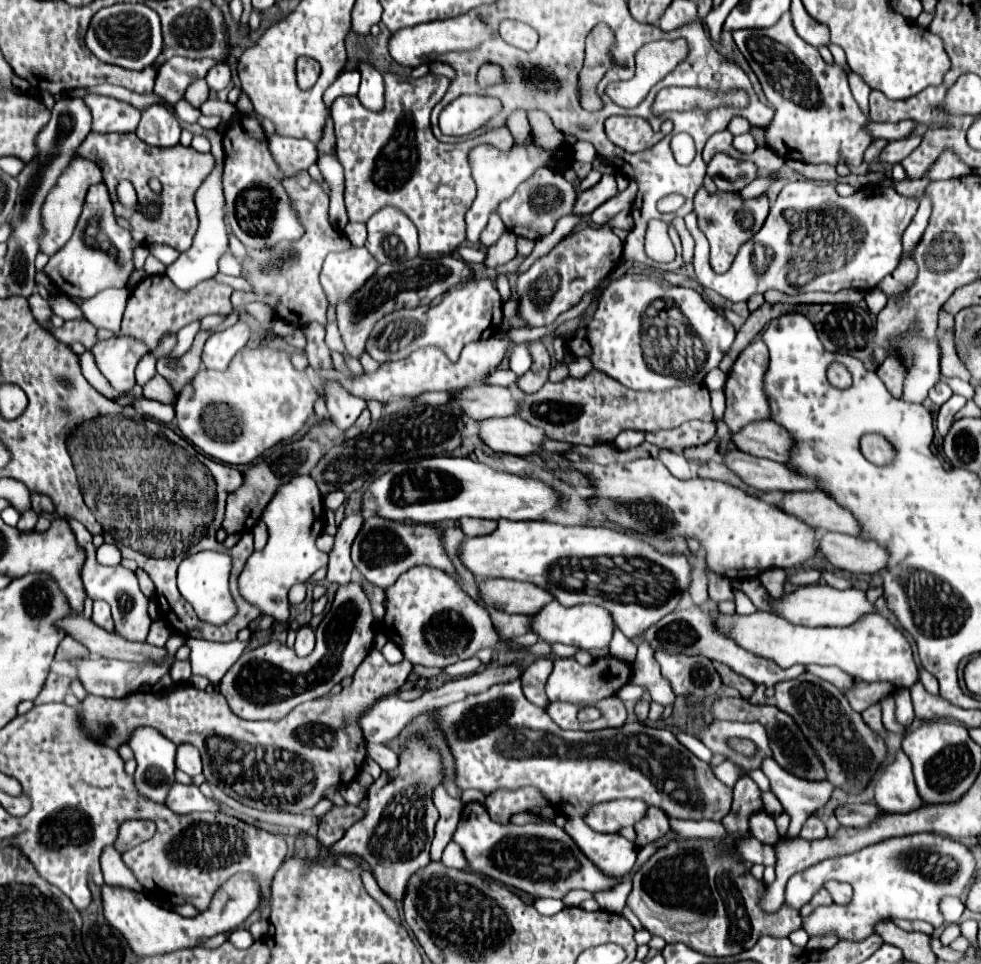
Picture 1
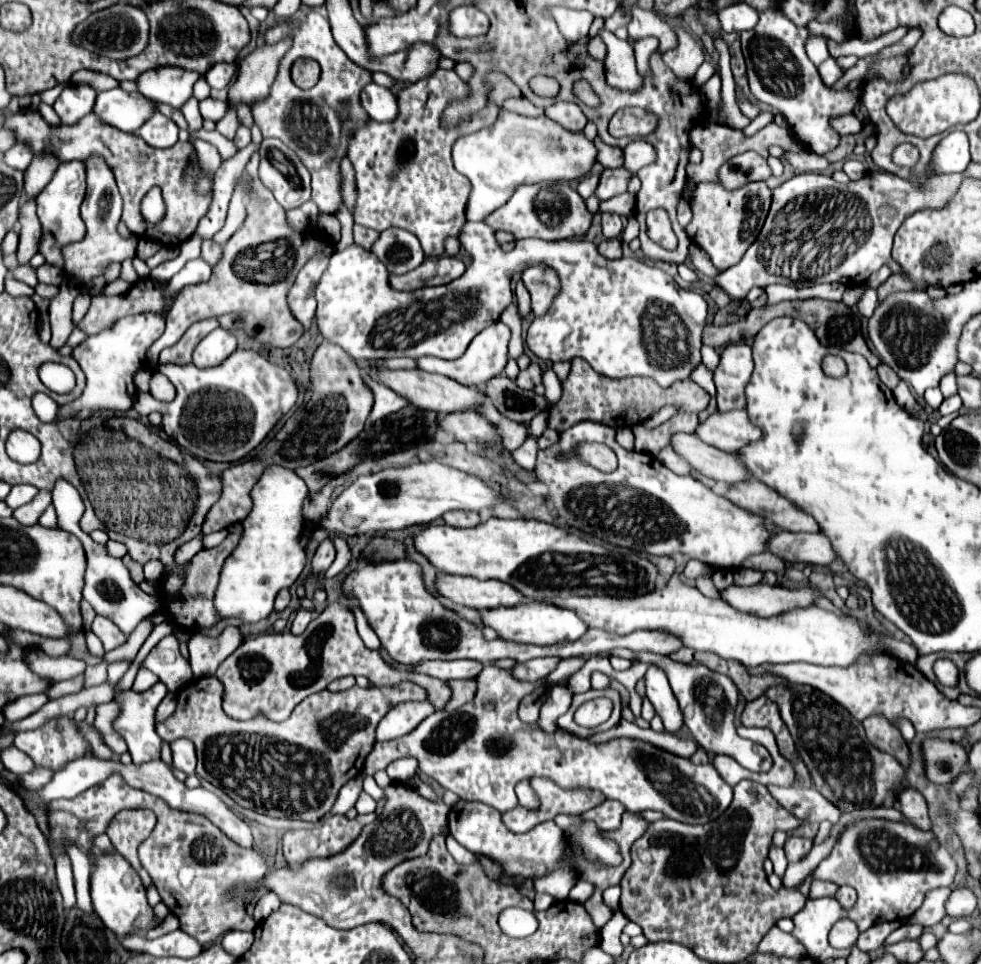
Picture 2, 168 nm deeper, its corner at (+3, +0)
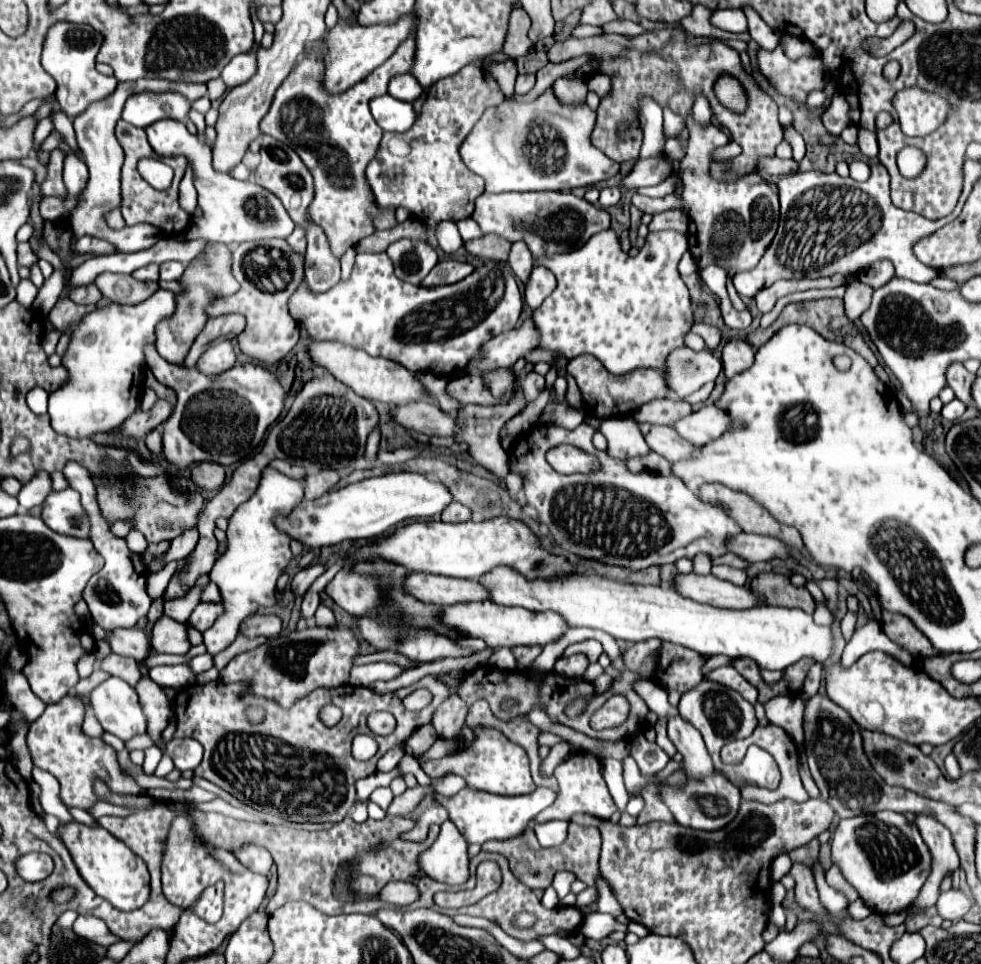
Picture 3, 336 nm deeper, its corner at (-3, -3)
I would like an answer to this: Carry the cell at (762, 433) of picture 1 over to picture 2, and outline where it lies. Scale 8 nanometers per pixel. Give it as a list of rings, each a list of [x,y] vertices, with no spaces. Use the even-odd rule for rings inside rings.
[[[729,410],[729,414],[711,414],[697,426],[695,436],[723,452],[737,452],[745,444],[759,440],[763,434],[749,422],[745,410]]]

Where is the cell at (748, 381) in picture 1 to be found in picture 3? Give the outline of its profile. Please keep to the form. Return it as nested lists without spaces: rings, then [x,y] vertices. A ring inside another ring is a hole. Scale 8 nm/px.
[[[731,339],[723,347],[723,373],[725,373],[725,381],[729,381],[731,377],[747,371],[753,365],[753,357],[755,357],[755,349],[747,341]]]

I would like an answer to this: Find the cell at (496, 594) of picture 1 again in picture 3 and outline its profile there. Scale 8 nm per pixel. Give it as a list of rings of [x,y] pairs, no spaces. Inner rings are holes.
[[[413,573],[407,577],[405,589],[425,603],[433,603],[439,607],[469,603],[469,601],[487,601],[491,599],[491,591],[485,589],[479,581],[429,575],[429,573]]]

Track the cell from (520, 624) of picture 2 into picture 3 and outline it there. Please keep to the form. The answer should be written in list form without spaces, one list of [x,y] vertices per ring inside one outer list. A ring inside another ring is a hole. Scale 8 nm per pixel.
[[[491,601],[459,603],[443,607],[445,623],[455,627],[467,637],[481,637],[489,647],[517,647],[517,645],[547,645],[555,643],[569,629],[567,621],[555,611],[527,611],[523,607],[503,607]]]

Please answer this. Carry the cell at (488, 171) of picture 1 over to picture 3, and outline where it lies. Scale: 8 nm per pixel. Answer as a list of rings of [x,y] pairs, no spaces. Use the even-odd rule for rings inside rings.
[[[553,89],[543,93],[543,103],[505,101],[495,109],[487,109],[459,147],[463,163],[485,179],[487,193],[507,191],[565,191],[605,181],[619,171],[619,163],[611,161],[597,147],[591,147],[591,131],[595,113],[587,107],[563,107],[553,97]],[[533,127],[543,129],[543,151],[531,149]],[[559,151],[559,153],[555,153]],[[543,161],[543,165],[541,165]],[[543,167],[543,169],[541,169]]]

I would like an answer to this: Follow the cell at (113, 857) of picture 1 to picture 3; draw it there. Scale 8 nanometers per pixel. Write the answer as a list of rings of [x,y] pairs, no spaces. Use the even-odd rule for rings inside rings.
[[[69,809],[69,813],[75,817],[77,823],[83,823],[83,825],[89,825],[89,827],[95,827],[95,825],[97,825],[95,817],[93,817],[91,813],[87,813],[87,811],[81,811],[81,809]]]

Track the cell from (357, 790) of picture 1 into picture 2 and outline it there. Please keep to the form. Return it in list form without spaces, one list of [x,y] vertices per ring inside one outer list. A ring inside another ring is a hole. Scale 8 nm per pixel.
[[[363,792],[363,794],[359,796],[359,800],[357,800],[355,808],[357,808],[357,812],[359,812],[359,814],[367,814],[367,812],[375,812],[377,804],[375,804],[375,800],[373,800],[369,794],[365,794],[365,792]]]

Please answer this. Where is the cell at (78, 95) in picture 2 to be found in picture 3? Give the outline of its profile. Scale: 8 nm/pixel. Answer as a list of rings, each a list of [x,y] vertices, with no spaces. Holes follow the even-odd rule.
[[[59,23],[51,27],[51,33],[47,33],[47,41],[43,47],[43,67],[45,71],[57,81],[57,101],[61,111],[67,117],[77,117],[81,115],[91,103],[107,99],[115,87],[117,79],[101,75],[95,69],[95,55],[99,53],[103,43],[103,35],[89,25],[71,25],[71,23]]]

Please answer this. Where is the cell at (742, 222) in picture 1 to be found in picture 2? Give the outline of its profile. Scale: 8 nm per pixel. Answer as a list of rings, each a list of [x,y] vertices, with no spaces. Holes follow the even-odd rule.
[[[753,182],[737,190],[725,190],[719,184],[697,184],[691,194],[693,220],[689,222],[685,232],[693,244],[709,254],[711,262],[719,270],[727,270],[729,266],[737,264],[743,258],[745,250],[755,242],[767,218],[769,204],[771,190],[765,182]]]

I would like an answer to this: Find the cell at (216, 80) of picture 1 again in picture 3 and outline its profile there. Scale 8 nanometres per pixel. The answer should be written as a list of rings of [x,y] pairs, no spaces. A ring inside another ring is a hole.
[[[243,53],[225,65],[225,69],[221,71],[221,79],[225,81],[225,85],[229,89],[233,89],[233,87],[245,83],[255,73],[255,69],[257,69],[255,53]]]

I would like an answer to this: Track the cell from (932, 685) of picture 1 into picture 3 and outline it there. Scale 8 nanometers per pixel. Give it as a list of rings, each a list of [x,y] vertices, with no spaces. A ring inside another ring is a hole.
[[[869,621],[865,623],[863,627],[857,627],[853,631],[853,637],[847,641],[845,649],[843,649],[843,655],[841,655],[841,663],[843,665],[851,665],[855,663],[861,655],[869,653],[869,651],[883,651],[883,653],[889,653],[893,655],[895,659],[903,661],[905,665],[911,665],[913,663],[913,655],[909,651],[905,651],[903,647],[895,645],[881,629],[881,625],[877,621]]]

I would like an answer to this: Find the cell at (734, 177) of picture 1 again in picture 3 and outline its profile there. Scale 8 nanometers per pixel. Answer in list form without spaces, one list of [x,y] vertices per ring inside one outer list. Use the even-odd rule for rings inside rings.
[[[759,157],[755,165],[755,173],[769,173],[775,177],[783,177],[797,171],[797,163],[793,159],[783,161],[779,157]]]

